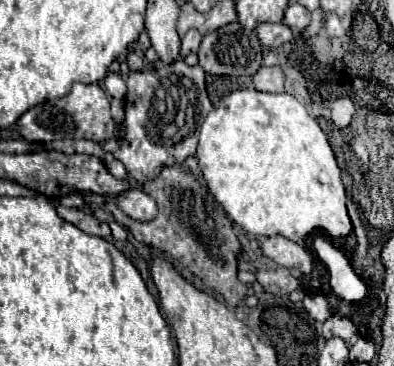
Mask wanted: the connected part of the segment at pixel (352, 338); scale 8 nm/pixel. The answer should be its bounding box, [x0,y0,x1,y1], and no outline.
[323,316,359,346]

